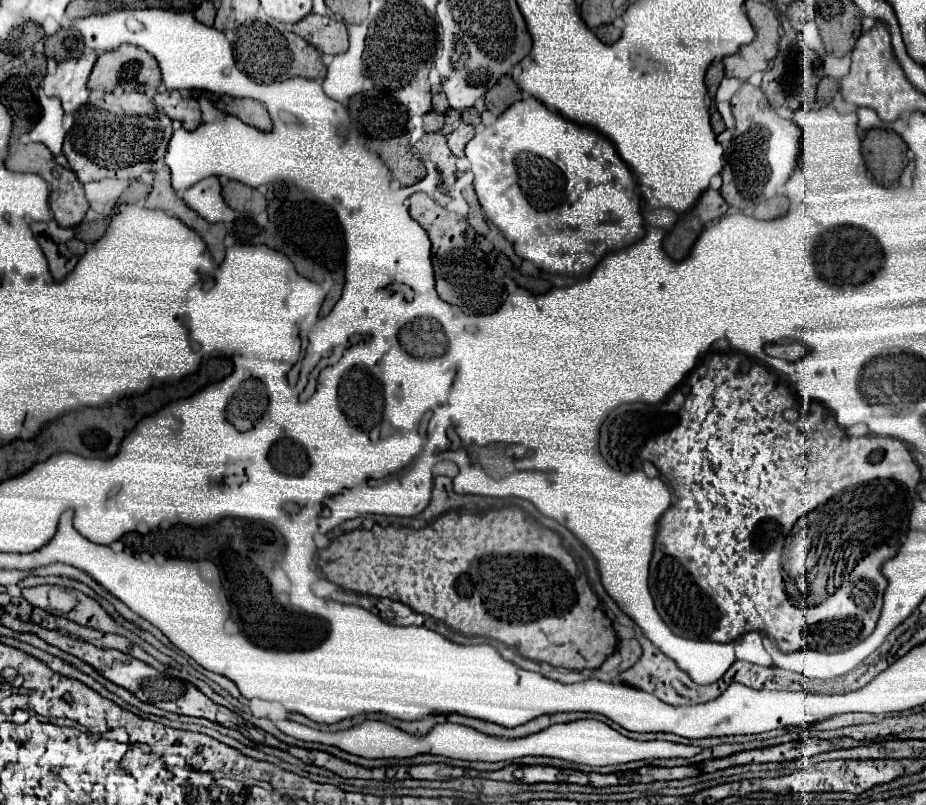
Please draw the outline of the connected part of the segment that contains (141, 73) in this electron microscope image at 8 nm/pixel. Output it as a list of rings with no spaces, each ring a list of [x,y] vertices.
[[[124,44],[118,50],[98,56],[88,80],[88,90],[112,92],[114,88],[150,88],[160,86],[160,68],[156,60],[142,48]]]

